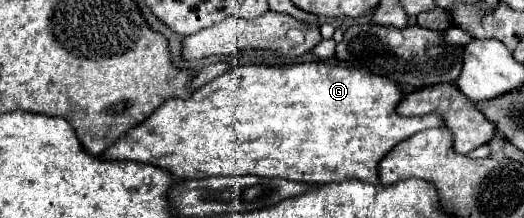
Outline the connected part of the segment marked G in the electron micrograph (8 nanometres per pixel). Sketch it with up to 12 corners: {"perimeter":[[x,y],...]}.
{"perimeter":[[325,61],[249,63],[101,157],[185,181],[379,185],[437,113]]}

